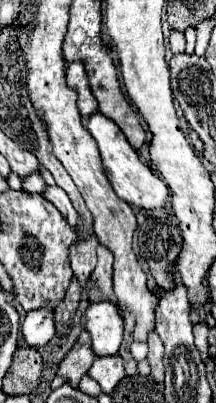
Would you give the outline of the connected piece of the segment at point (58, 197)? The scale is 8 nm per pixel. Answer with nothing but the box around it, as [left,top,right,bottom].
[43,186,75,226]

